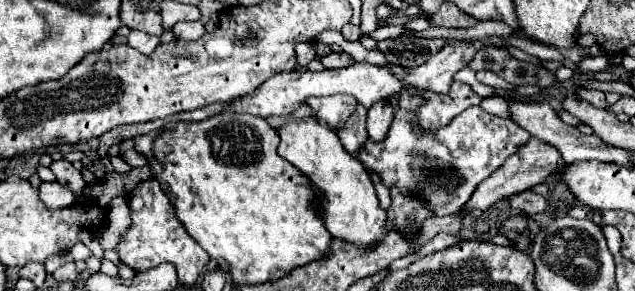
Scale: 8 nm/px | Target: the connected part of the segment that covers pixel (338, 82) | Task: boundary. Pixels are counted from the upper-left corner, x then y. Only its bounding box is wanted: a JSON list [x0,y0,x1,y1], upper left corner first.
[224,63,400,119]

